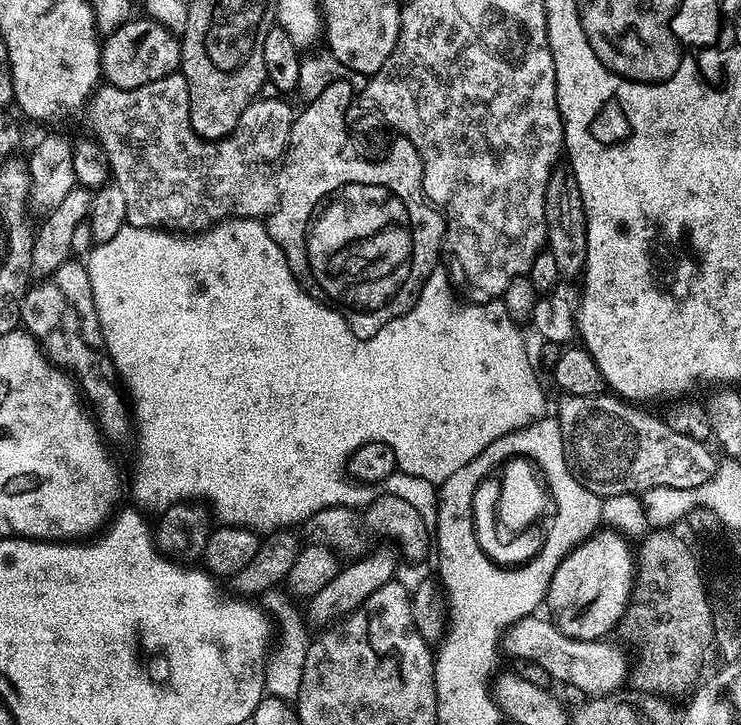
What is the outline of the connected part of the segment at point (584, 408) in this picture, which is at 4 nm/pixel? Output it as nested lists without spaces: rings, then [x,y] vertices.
[[[608,394],[590,398],[564,396],[561,401],[558,419],[568,462],[573,473],[584,481],[590,491],[597,492],[601,498],[628,493],[643,494],[651,488],[697,488],[716,474],[718,459],[716,460],[715,454],[708,449],[710,447],[707,443],[679,433],[664,420],[662,422],[646,412],[639,412],[636,409],[639,407],[631,403],[621,403],[619,399]]]

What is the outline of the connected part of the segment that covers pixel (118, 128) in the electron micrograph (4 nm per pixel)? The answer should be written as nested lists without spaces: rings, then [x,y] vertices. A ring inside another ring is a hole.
[[[177,70],[170,73],[166,78],[158,82],[150,82],[146,86],[137,88],[119,88],[113,84],[105,83],[97,87],[92,93],[90,101],[86,106],[86,113],[92,119],[91,135],[99,140],[104,147],[104,157],[108,159],[111,179],[122,186],[122,194],[126,197],[126,218],[128,224],[134,228],[155,228],[171,234],[199,234],[207,232],[215,224],[221,224],[223,220],[260,220],[272,215],[276,210],[277,194],[276,181],[274,179],[274,165],[283,157],[290,138],[290,130],[294,119],[294,108],[287,104],[287,99],[276,98],[280,100],[264,100],[257,98],[253,100],[250,106],[242,114],[238,126],[223,140],[201,140],[200,135],[190,126],[190,90],[186,86],[184,73]]]

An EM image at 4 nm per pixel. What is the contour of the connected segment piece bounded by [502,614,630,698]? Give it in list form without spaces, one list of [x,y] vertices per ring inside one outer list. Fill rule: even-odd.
[[[540,614],[531,616],[523,616],[518,622],[514,622],[502,638],[502,648],[505,653],[516,656],[517,661],[530,660],[538,662],[542,666],[542,670],[546,670],[546,674],[552,676],[553,681],[569,684],[572,688],[577,688],[583,695],[588,698],[598,696],[613,695],[625,687],[624,679],[629,679],[630,666],[628,670],[628,656],[616,644],[611,644],[611,639],[603,640],[579,640],[573,636],[567,636],[566,633],[560,631],[551,619],[543,620]]]

